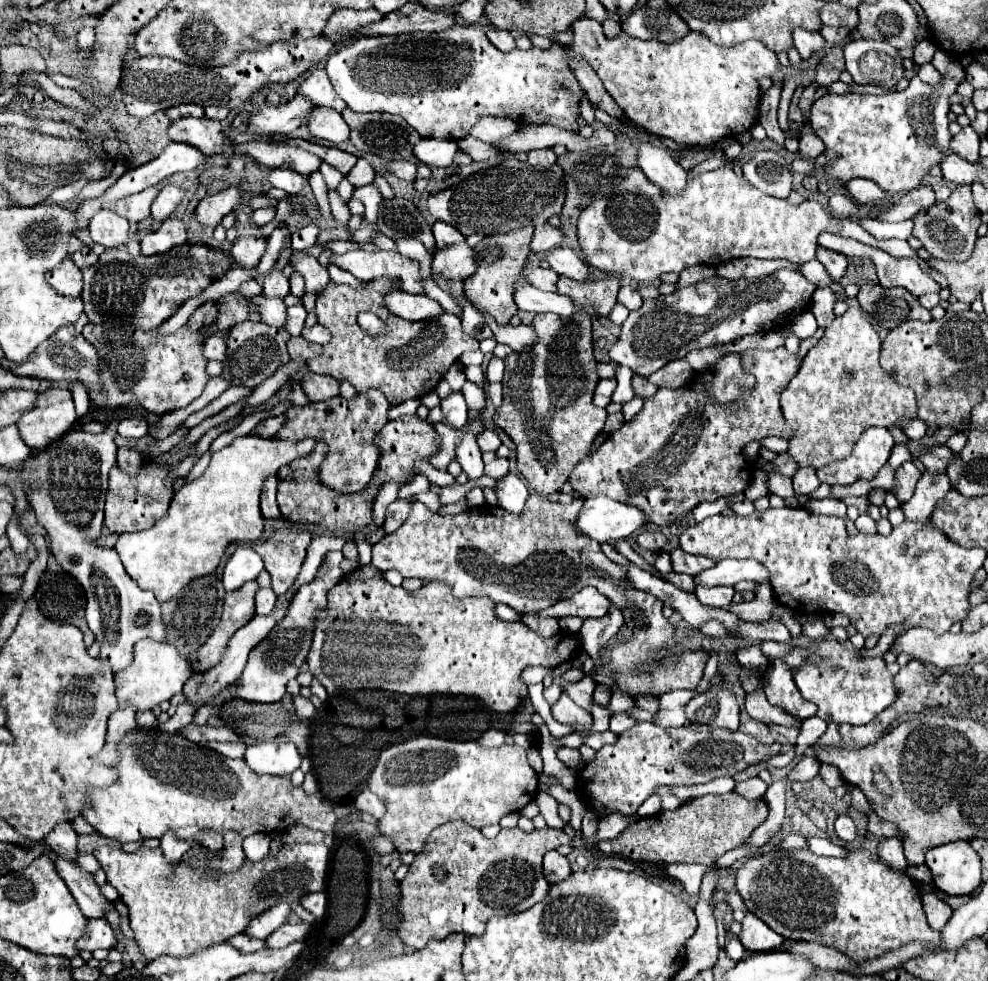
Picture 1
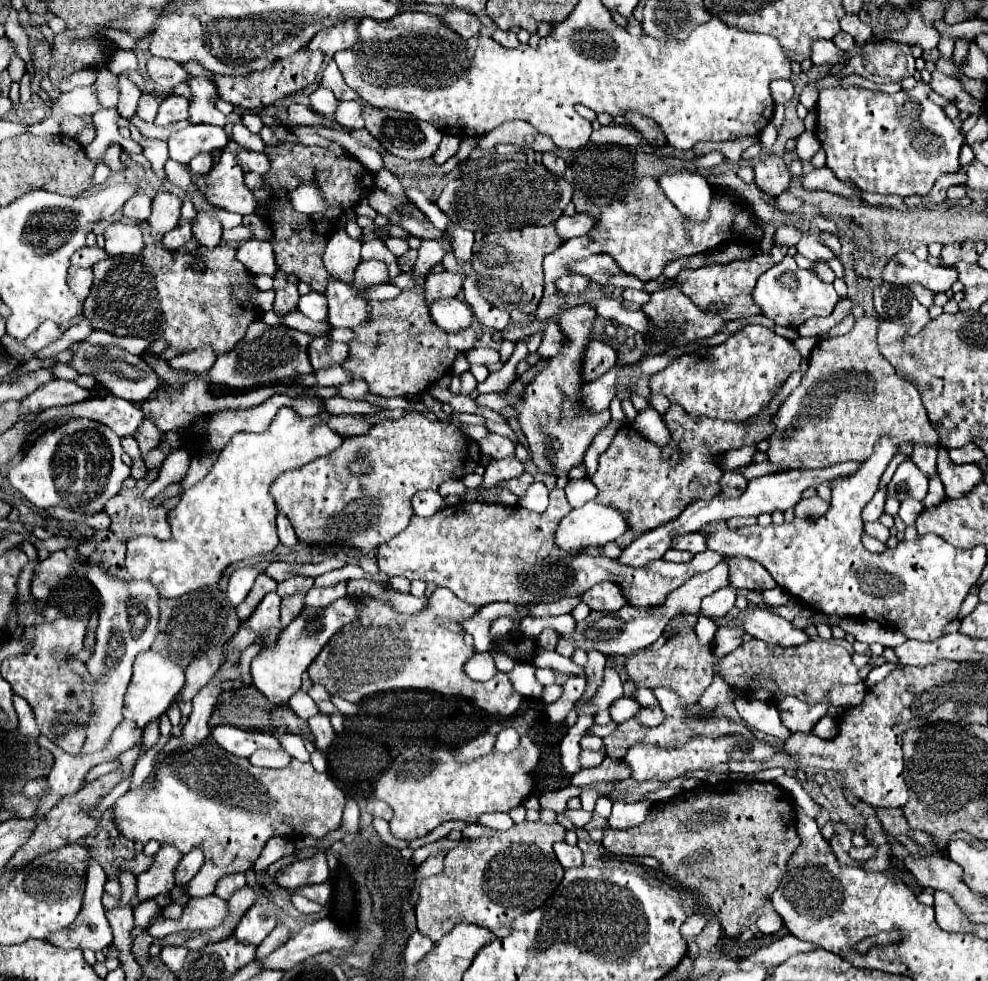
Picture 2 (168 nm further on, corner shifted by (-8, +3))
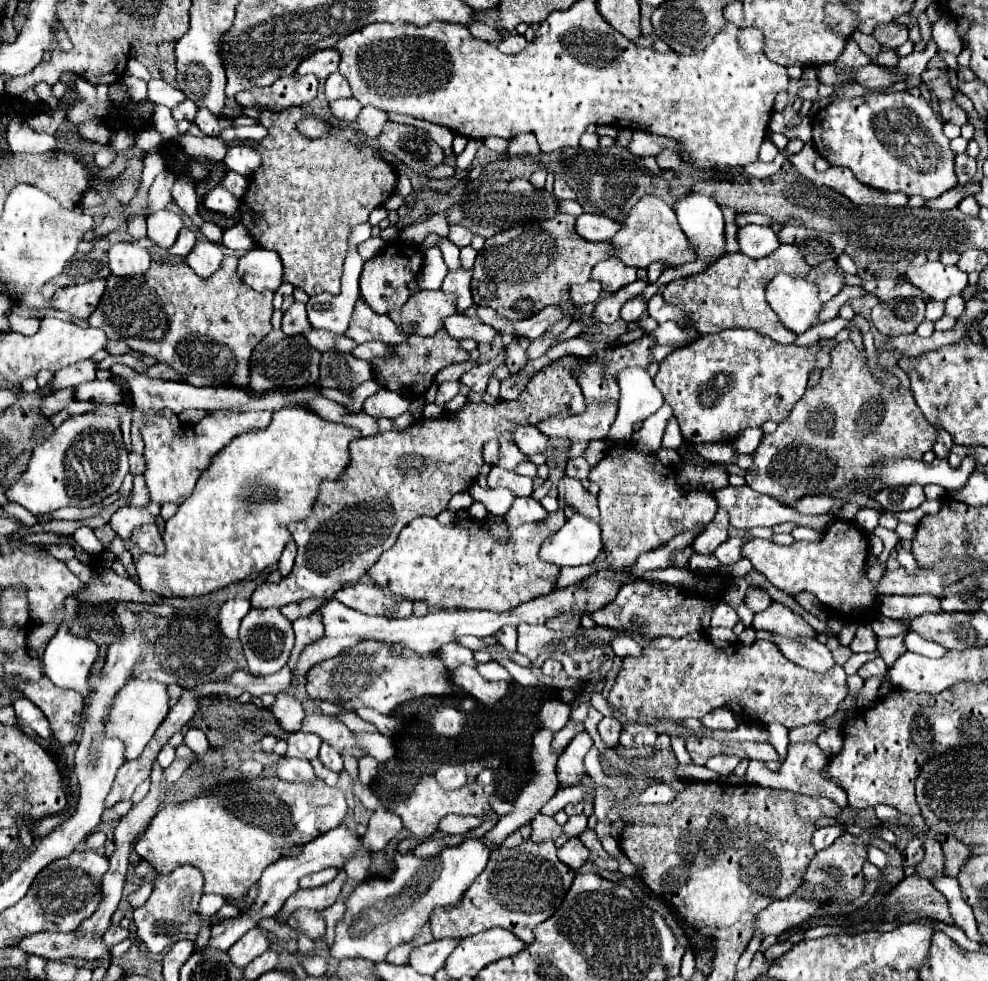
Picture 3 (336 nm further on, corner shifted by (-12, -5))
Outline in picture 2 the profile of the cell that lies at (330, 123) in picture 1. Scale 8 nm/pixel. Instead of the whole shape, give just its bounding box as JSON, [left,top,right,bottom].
[332,102,364,130]

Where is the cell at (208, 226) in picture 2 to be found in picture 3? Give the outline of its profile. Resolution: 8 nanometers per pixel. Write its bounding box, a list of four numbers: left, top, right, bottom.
[184,242,224,278]

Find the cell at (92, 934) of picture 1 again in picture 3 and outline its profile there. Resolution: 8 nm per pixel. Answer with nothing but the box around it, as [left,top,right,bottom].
[16,932,106,960]

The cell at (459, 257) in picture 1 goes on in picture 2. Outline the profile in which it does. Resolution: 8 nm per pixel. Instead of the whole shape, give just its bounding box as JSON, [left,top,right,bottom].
[426,272,462,304]

